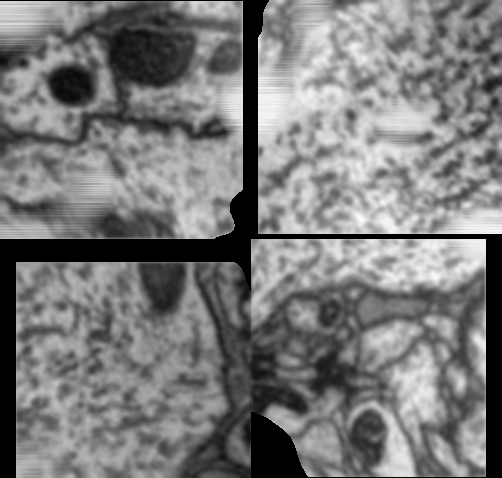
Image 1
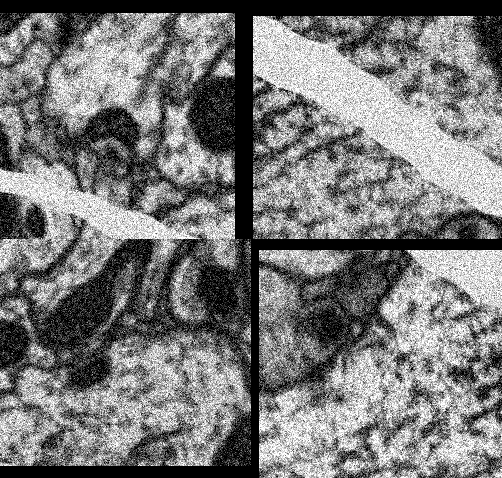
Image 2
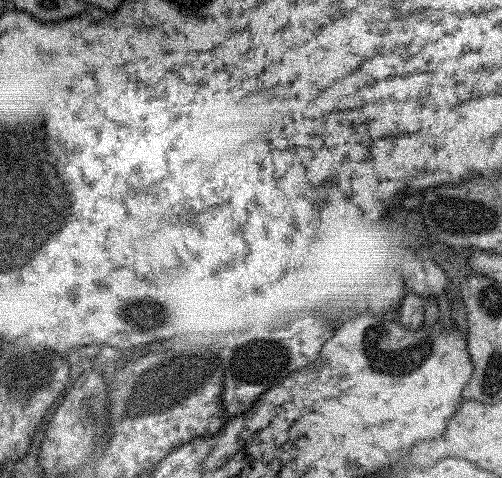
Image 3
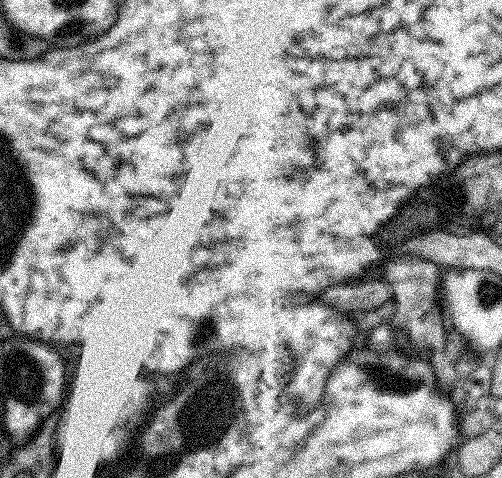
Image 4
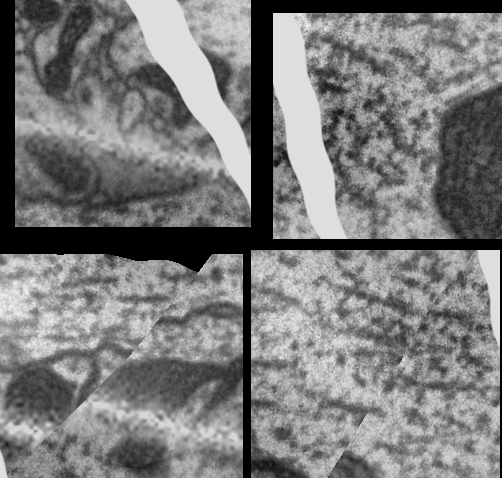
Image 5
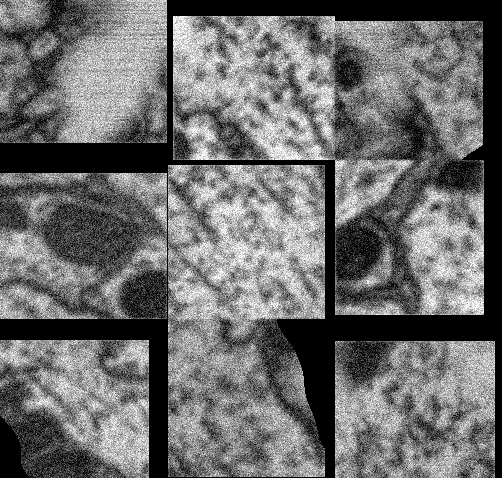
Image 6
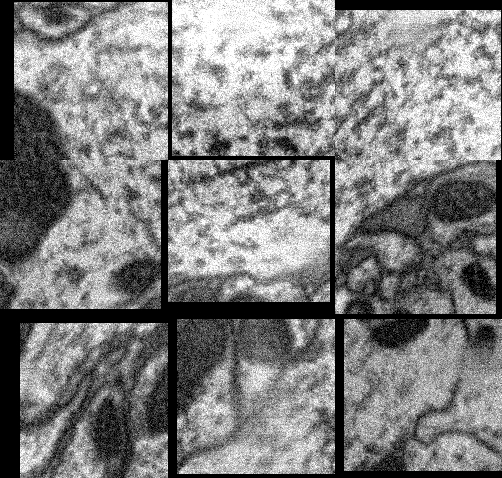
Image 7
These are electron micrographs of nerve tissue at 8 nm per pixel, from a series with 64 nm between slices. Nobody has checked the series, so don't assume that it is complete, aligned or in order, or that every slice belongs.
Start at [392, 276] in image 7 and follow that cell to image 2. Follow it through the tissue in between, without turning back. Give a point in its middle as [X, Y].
[85, 166]

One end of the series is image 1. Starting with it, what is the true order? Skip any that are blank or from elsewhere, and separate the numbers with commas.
1, 6, 4, 2, 5, 3, 7

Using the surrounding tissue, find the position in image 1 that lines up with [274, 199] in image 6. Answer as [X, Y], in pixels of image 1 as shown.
[326, 106]

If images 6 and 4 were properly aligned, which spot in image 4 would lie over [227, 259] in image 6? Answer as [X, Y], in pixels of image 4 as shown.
[359, 111]

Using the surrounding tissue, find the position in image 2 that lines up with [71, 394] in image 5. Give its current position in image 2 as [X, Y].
[21, 326]

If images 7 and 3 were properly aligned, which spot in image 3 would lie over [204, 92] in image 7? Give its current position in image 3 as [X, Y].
[197, 106]

